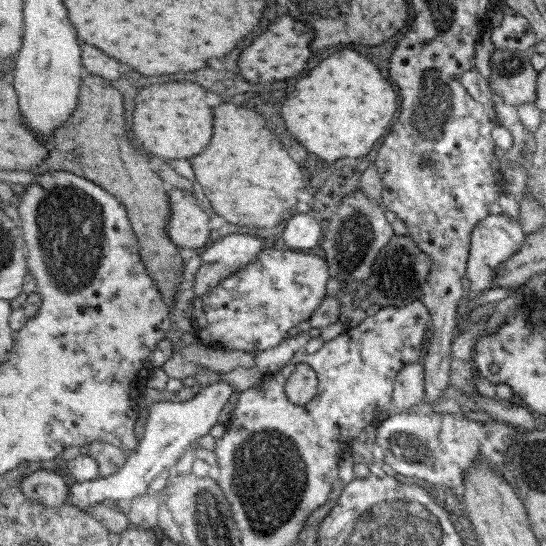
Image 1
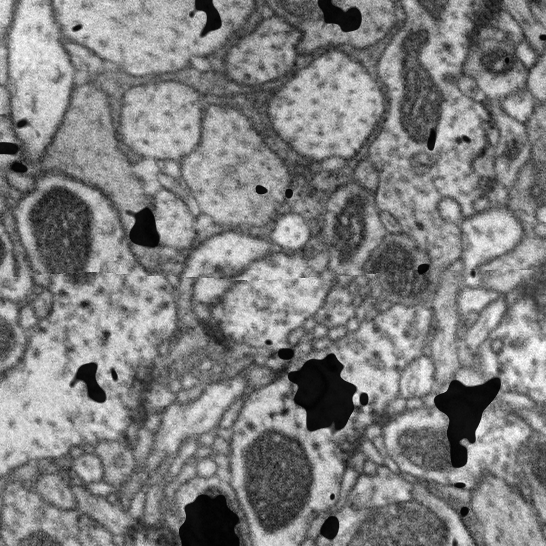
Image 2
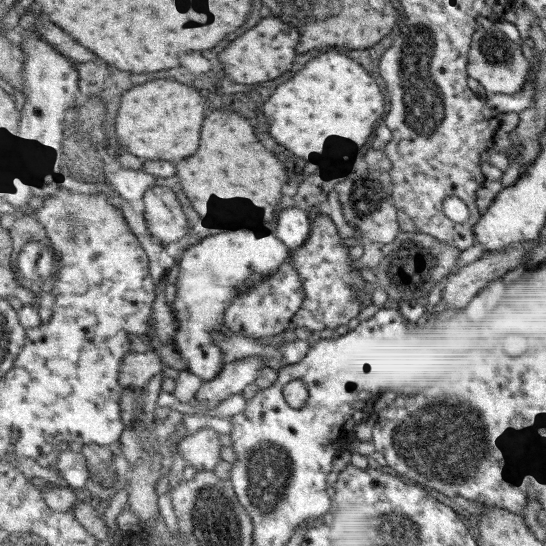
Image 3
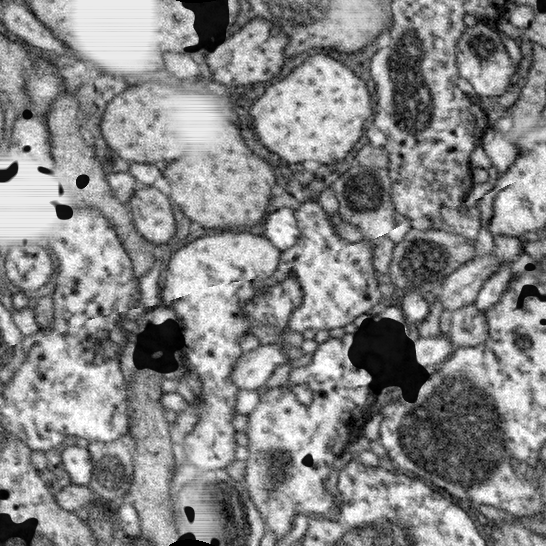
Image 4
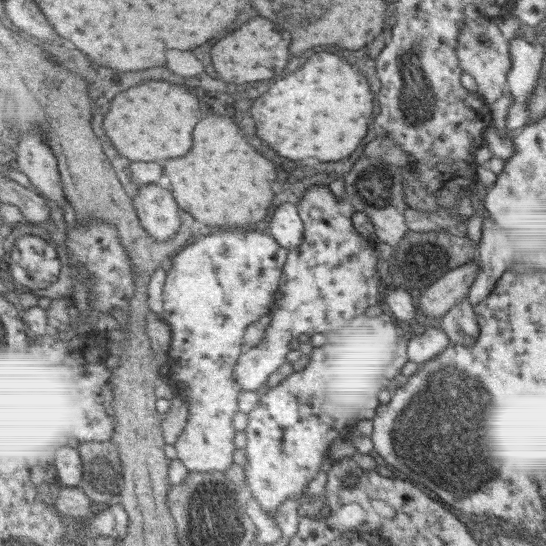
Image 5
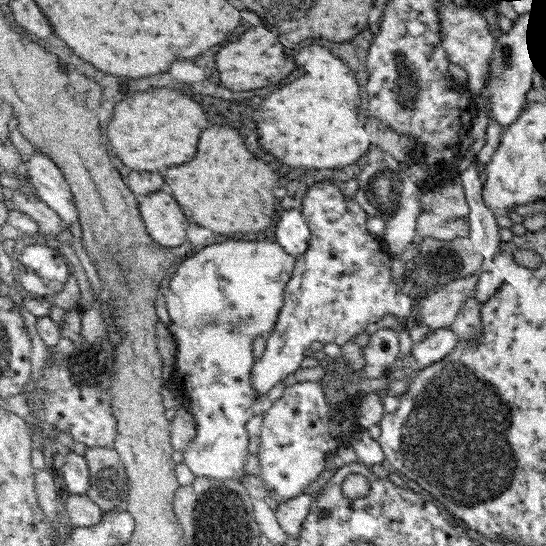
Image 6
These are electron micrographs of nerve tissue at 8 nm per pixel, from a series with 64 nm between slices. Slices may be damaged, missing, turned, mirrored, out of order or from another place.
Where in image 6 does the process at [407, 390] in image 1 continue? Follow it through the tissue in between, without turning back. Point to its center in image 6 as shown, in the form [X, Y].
[439, 344]

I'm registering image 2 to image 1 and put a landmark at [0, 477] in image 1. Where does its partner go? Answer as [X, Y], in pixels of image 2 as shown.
[8, 477]

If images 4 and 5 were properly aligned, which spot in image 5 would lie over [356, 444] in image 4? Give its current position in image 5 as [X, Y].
[349, 447]

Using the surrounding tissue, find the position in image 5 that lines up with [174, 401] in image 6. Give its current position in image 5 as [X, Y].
[166, 394]

